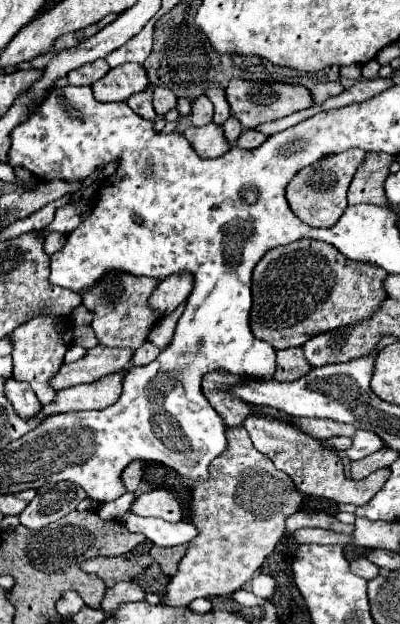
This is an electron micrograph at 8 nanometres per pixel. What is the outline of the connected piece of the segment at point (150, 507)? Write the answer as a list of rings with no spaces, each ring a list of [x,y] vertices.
[[[153,489],[147,493],[141,493],[133,505],[131,511],[143,517],[161,517],[165,521],[181,521],[181,505],[179,501],[165,489]]]

